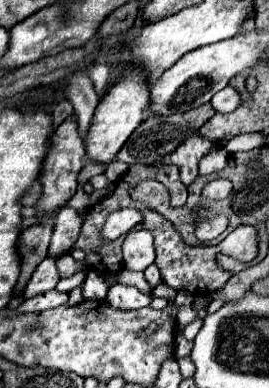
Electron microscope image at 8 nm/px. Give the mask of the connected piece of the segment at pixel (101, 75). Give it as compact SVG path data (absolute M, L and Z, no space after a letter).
M105 63L91 64L89 68L89 76L93 81L97 96L101 98L101 94L105 92L105 84L109 77L110 70Z

